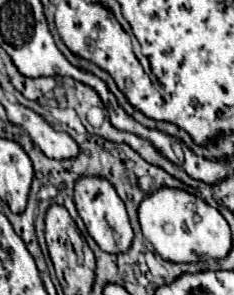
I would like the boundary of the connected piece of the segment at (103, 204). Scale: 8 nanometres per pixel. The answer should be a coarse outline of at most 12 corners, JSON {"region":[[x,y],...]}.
{"region":[[81,177],[75,205],[93,241],[125,253],[133,229],[109,181]]}

